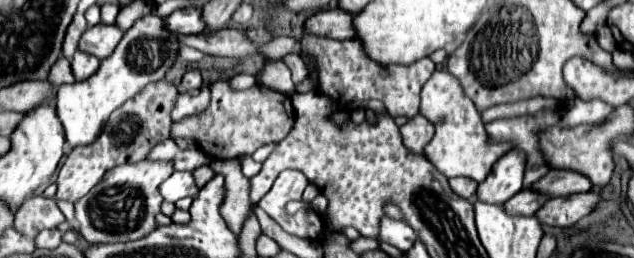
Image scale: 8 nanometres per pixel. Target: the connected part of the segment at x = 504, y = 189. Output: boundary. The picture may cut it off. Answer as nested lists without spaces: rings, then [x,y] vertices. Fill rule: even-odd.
[[[513,149],[503,155],[491,169],[487,181],[479,185],[477,199],[487,203],[505,203],[521,191],[523,175],[527,169],[527,155],[521,149]]]

